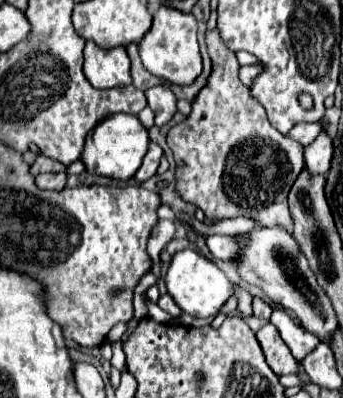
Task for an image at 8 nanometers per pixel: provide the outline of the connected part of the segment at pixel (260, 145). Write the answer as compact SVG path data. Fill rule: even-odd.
M217 31L205 35L207 51L213 61L213 69L207 77L205 87L191 103L191 113L167 133L167 145L173 151L177 169L175 169L175 189L183 201L201 209L209 219L233 219L247 217L257 223L257 227L293 227L293 219L287 209L287 193L293 187L297 175L303 171L303 147L281 135L271 127L265 109L249 95L249 89L239 81L237 57L229 51Z

